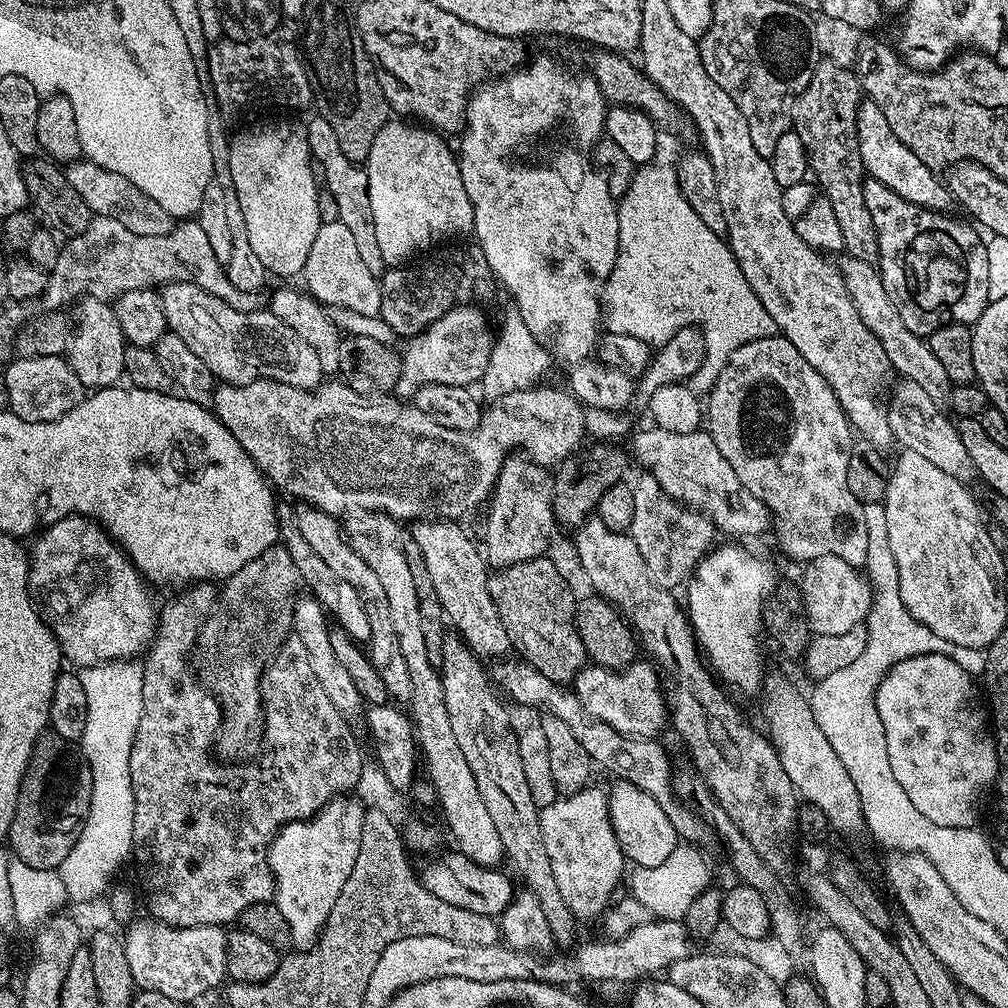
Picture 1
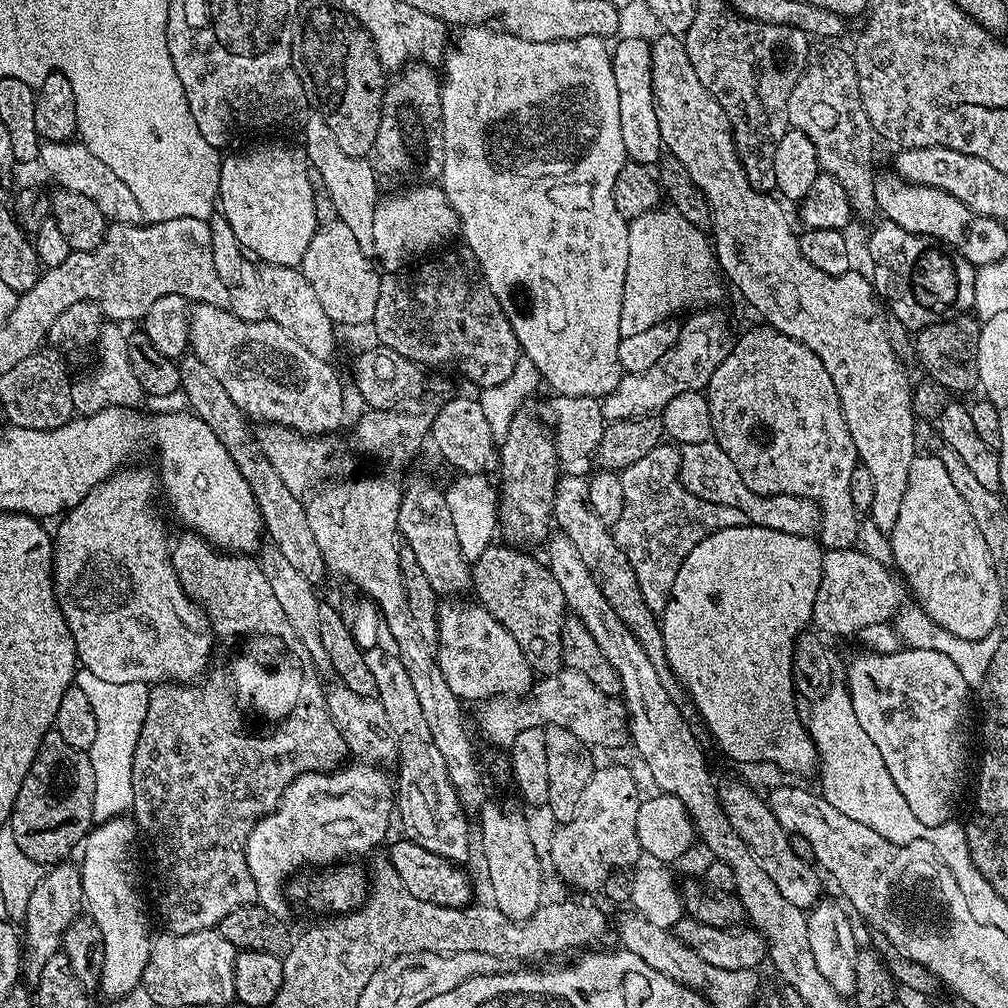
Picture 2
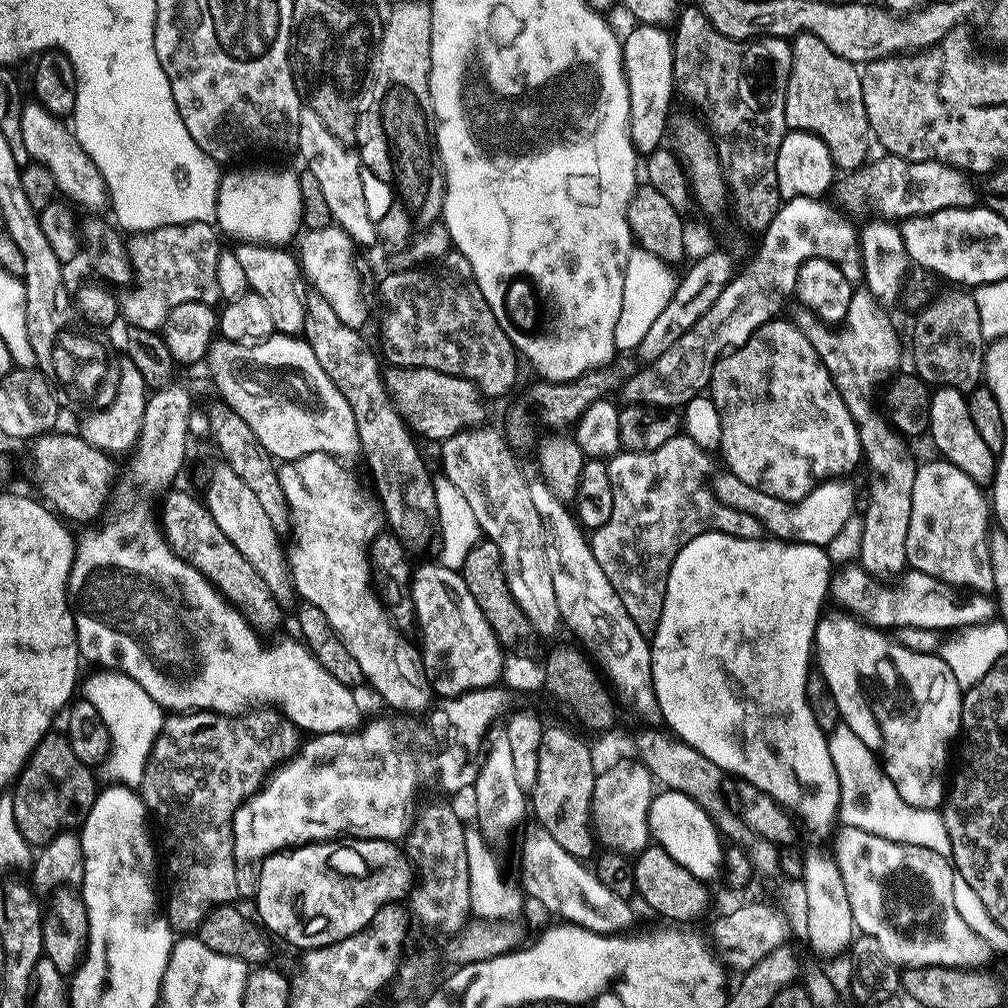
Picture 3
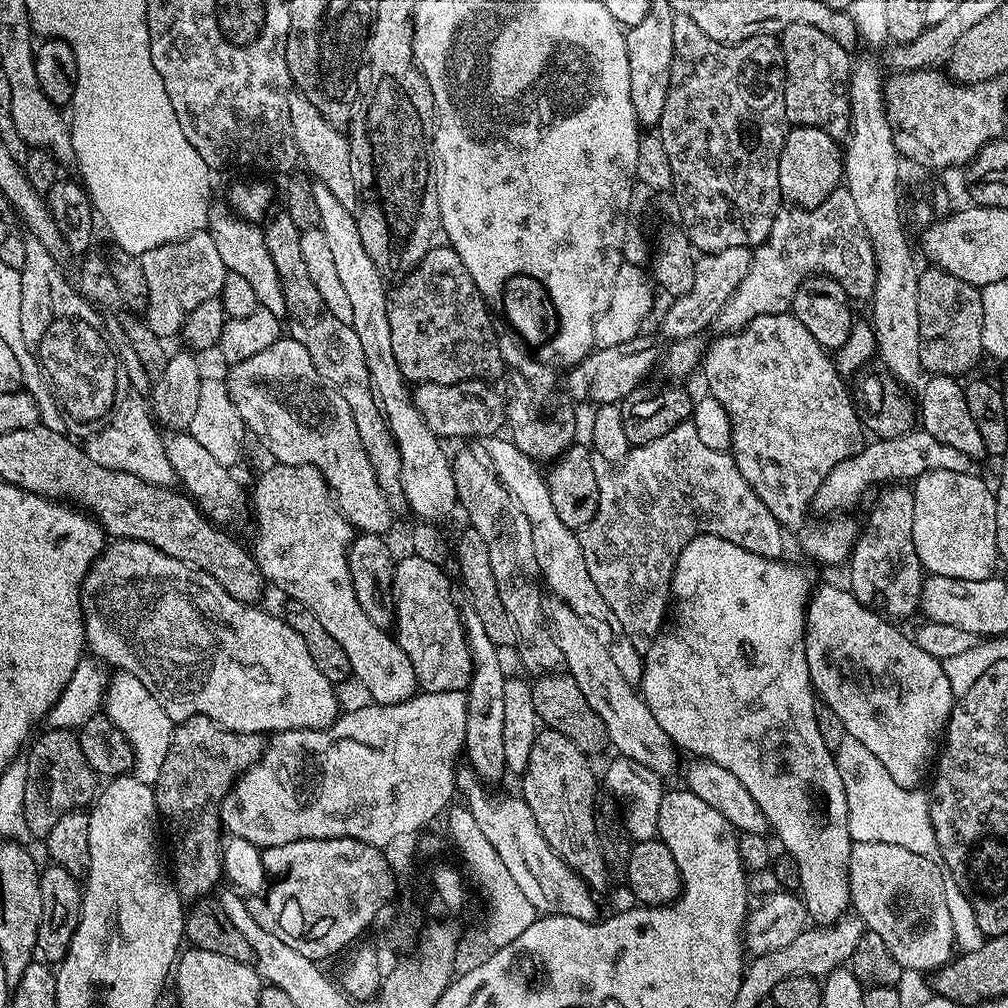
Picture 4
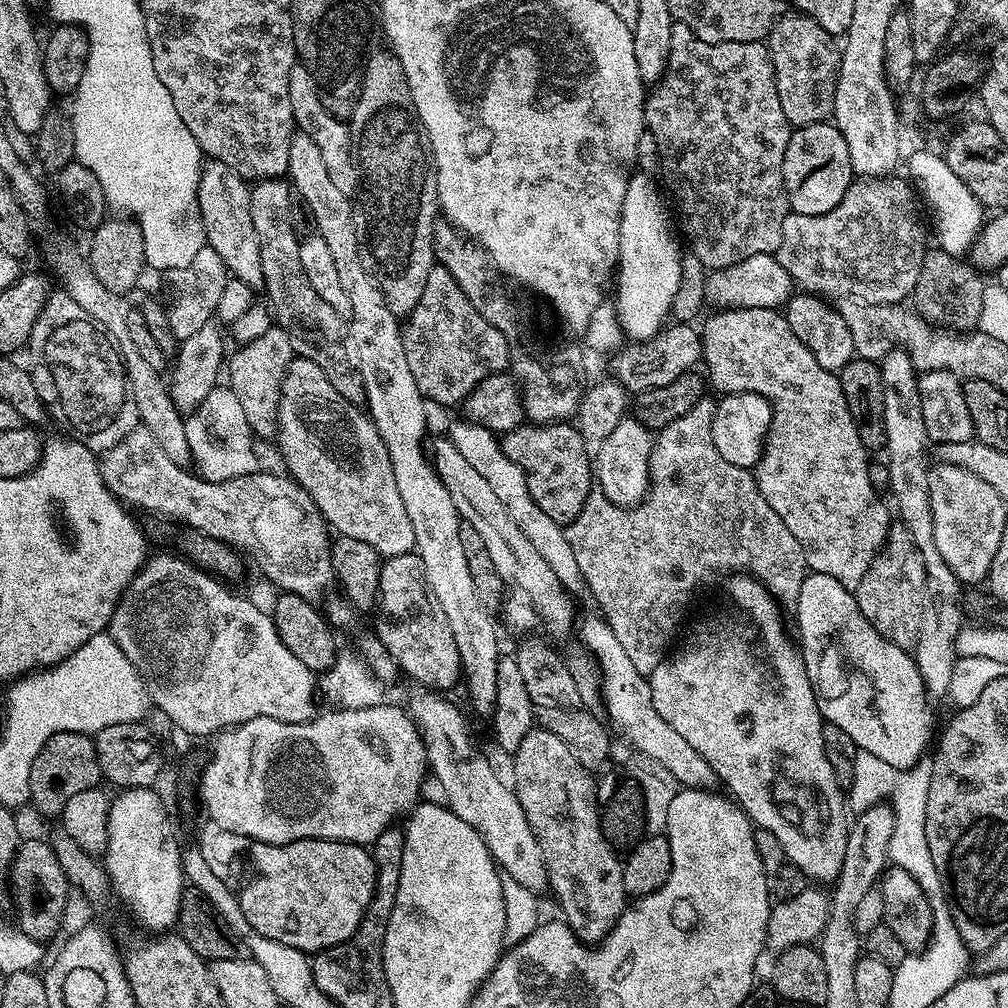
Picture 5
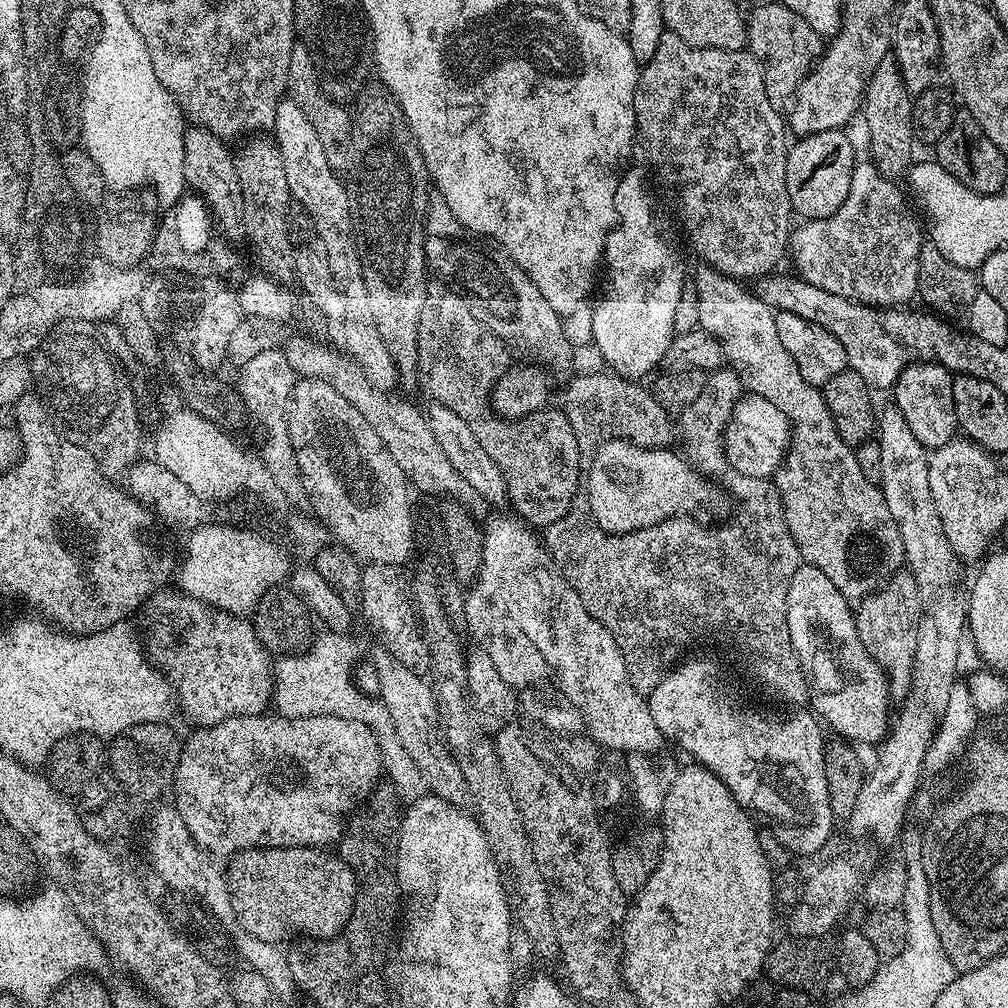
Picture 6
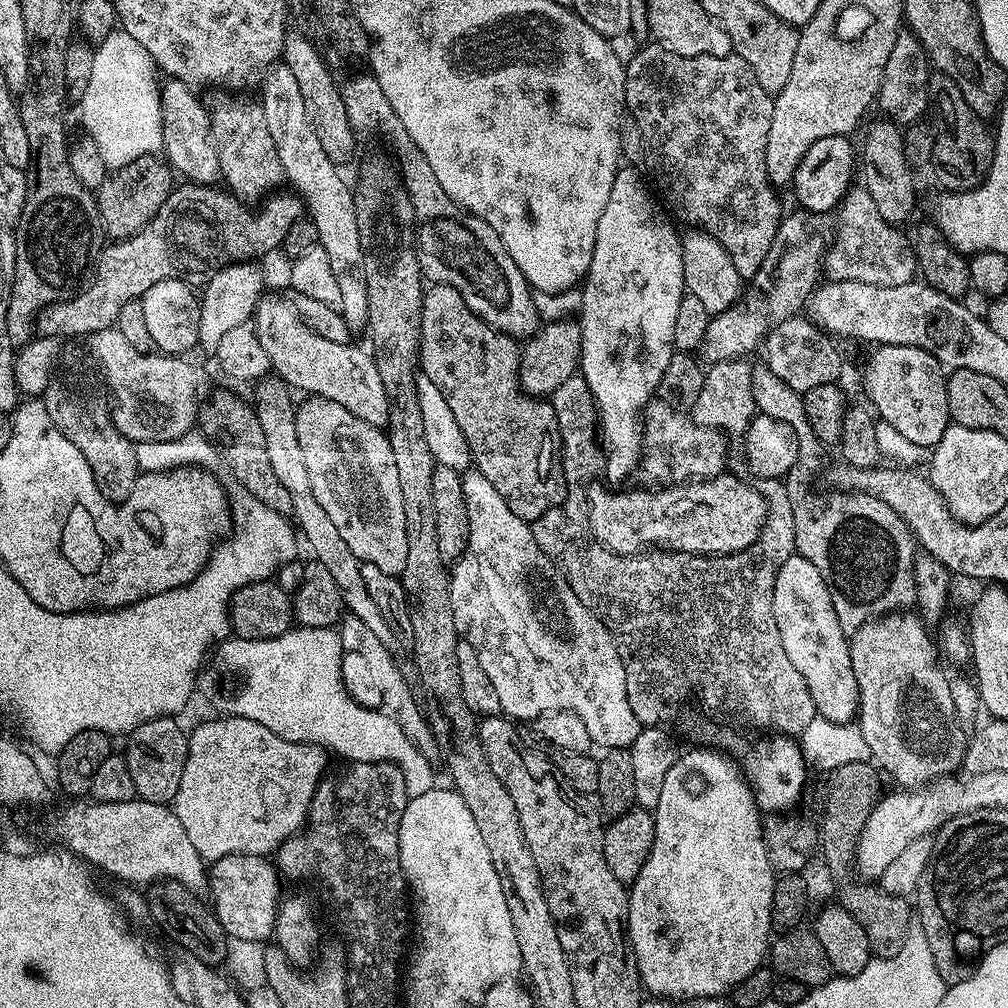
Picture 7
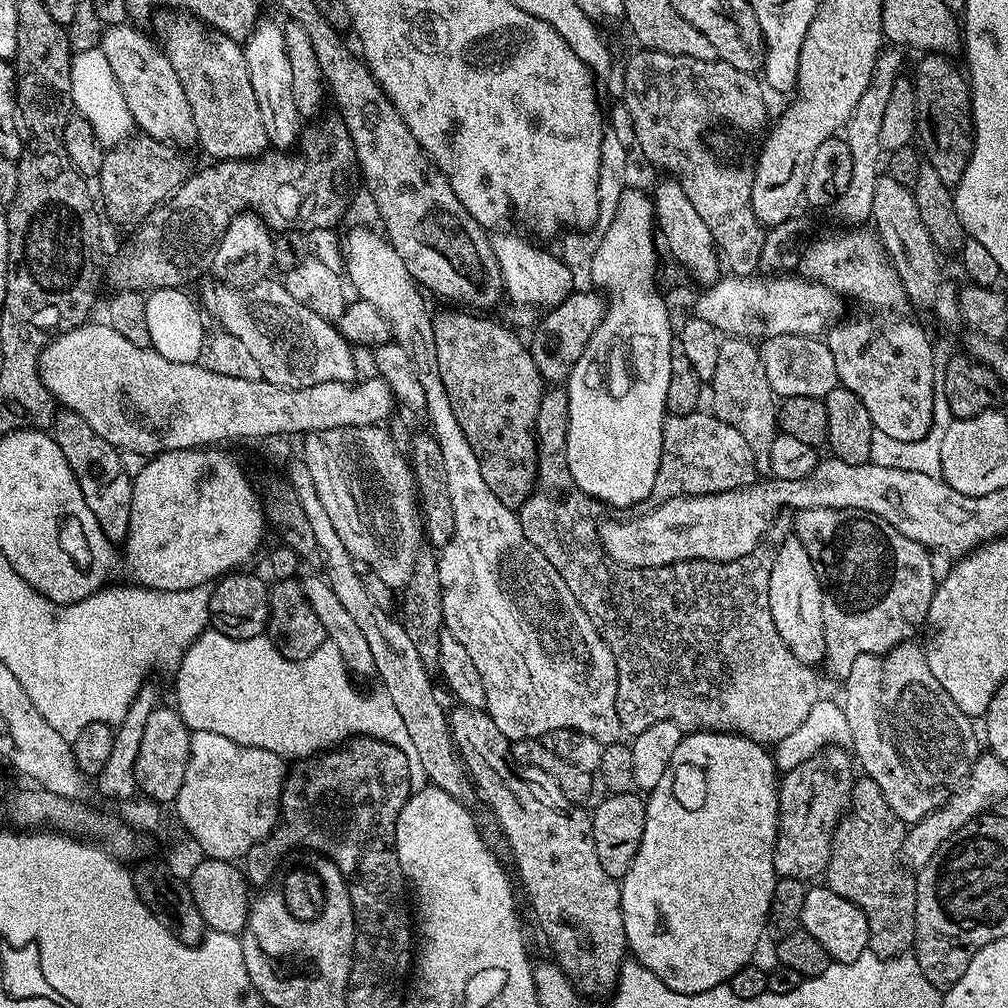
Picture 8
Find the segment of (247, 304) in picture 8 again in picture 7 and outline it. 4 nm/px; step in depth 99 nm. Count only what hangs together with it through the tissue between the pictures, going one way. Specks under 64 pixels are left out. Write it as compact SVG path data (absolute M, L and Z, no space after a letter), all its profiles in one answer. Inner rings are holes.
M271 294L265 295L256 305L254 313L254 325L258 340L266 352L271 364L271 371L279 376L289 389L301 388L304 394L321 396L327 400L338 402L338 406L346 406L350 414L362 418L375 428L383 429L388 422L388 399L386 398L386 386L382 386L382 374L378 374L378 366L371 355L368 356L360 348L355 348L355 343L339 344L330 342L322 335L316 334L308 328L303 317L299 315L294 304L288 300L279 300Z

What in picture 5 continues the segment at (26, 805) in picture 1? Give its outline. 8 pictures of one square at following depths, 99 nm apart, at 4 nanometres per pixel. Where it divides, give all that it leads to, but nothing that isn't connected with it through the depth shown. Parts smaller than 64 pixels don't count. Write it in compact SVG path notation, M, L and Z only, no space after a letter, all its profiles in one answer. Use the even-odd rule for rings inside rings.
M56 733L39 745L30 766L28 794L40 812L63 813L66 802L84 788L101 783L100 767L96 761L96 745L91 735L82 733Z

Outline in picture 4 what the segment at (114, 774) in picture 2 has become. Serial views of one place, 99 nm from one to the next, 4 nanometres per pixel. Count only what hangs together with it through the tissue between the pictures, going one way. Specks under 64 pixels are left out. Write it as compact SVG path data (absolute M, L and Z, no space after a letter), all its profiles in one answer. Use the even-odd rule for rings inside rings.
M117 671L108 681L105 693L104 712L122 730L134 753L132 774L140 782L153 786L162 770L164 758L169 750L174 722L162 709L161 703L129 672Z

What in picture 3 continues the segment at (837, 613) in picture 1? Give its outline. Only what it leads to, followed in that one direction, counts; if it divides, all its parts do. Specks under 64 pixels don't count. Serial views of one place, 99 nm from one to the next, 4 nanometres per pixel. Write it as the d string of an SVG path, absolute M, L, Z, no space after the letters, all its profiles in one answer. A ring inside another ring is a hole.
M859 564L837 567L829 584L829 597L841 607L841 611L881 630L898 627L955 630L985 624L994 616L994 600L991 595L961 594L951 584L915 570L905 570L899 573L895 582L885 582L869 574Z

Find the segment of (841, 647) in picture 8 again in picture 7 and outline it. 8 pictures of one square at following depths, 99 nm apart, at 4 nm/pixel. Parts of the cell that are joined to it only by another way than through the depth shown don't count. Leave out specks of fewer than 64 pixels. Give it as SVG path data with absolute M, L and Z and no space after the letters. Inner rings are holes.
M767 366L757 367L753 371L752 385L756 407L761 413L783 414L789 421L795 422L800 449L795 468L786 476L794 512L795 551L802 558L806 558L806 562L814 562L818 574L822 574L822 578L828 583L828 588L832 591L830 602L834 602L834 614L838 614L838 622L844 627L845 633L854 633L863 624L869 624L871 620L877 620L890 612L911 609L916 604L916 580L912 577L912 572L916 569L918 555L918 545L912 531L904 525L900 516L894 514L894 510L890 510L884 502L878 502L868 493L832 490L828 492L829 496L819 496L816 492L808 492L804 483L811 478L812 472L820 468L822 445L808 421L804 419L803 395L786 386L786 382L782 382L782 378L774 375Z

